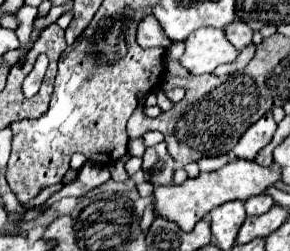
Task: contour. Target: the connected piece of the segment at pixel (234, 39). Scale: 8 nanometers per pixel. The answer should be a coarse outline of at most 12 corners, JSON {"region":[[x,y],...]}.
{"region":[[243,21],[225,27],[225,37],[235,49],[251,43],[253,31]]}

